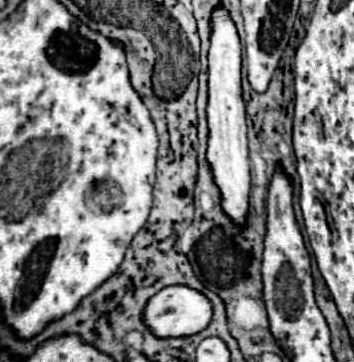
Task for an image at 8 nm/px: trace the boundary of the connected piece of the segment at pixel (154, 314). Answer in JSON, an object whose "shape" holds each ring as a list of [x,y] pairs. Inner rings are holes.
{"shape":[[[167,286],[149,298],[143,312],[143,324],[157,338],[179,338],[197,334],[203,328],[207,328],[207,324],[211,322],[211,314],[213,314],[211,302],[201,292],[187,286]]]}

